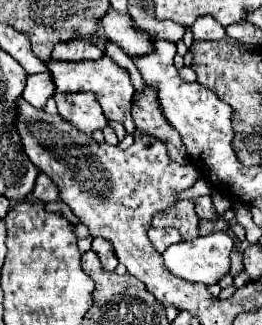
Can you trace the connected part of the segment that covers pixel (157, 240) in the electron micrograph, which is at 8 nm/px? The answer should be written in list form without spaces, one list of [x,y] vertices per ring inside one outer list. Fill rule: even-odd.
[[[152,227],[148,231],[148,237],[150,237],[150,241],[158,253],[164,253],[170,245],[182,241],[182,237],[180,237],[180,233],[176,233],[176,229],[154,229]]]

